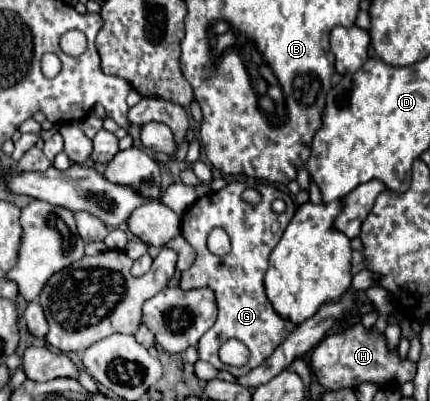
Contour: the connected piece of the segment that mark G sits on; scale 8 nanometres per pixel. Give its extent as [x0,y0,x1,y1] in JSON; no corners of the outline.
[180,180,296,376]

